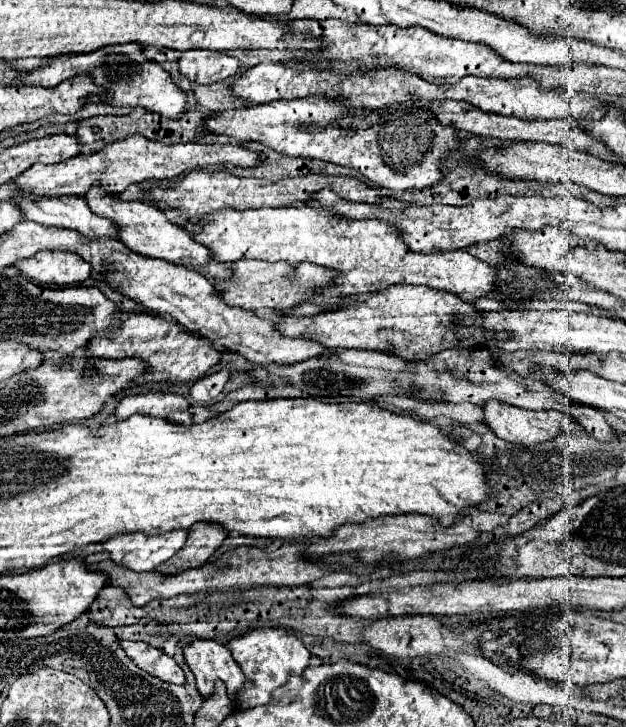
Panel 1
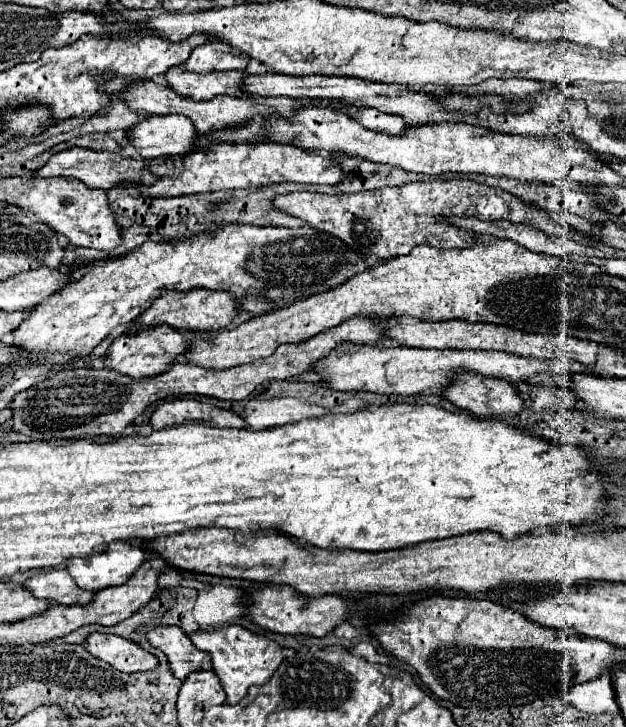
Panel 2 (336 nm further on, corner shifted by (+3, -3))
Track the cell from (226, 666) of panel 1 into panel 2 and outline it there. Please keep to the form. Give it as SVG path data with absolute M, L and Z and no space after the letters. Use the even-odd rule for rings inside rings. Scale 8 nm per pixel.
M154 627L148 631L148 641L166 653L176 677L186 681L188 673L212 669L212 657L206 651L194 649L194 643L180 627Z

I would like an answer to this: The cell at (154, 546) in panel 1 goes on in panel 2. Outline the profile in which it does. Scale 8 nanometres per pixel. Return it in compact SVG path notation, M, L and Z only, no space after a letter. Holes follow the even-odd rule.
M116 541L108 549L94 557L72 559L66 569L74 577L80 589L100 591L106 587L122 585L138 565L144 563L144 549L132 541Z

